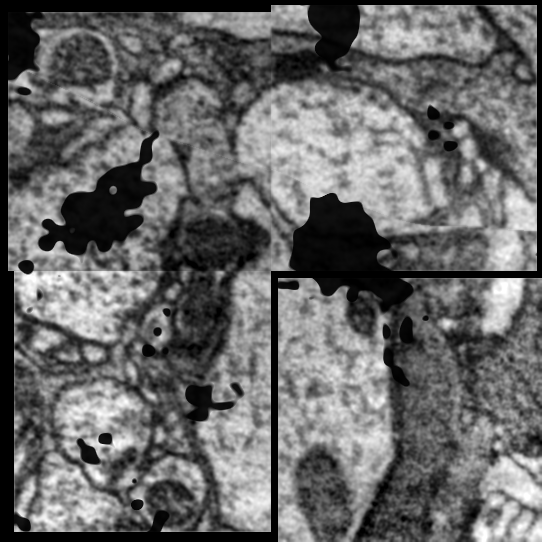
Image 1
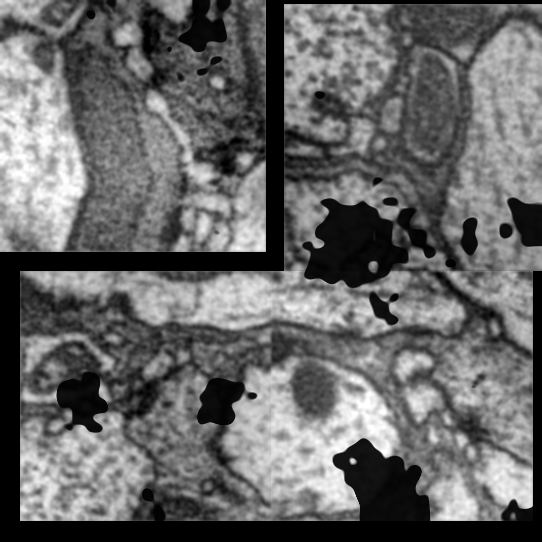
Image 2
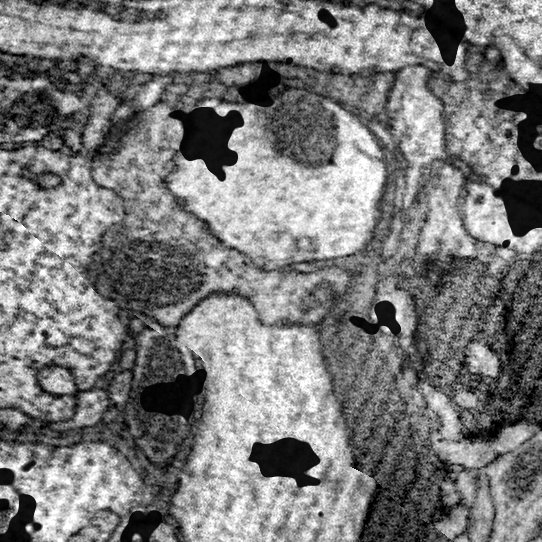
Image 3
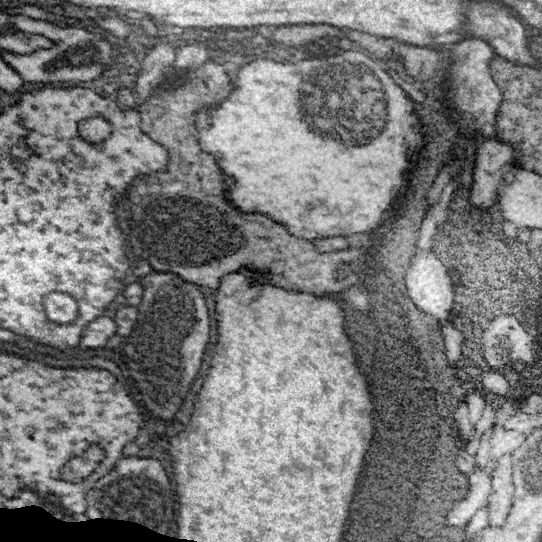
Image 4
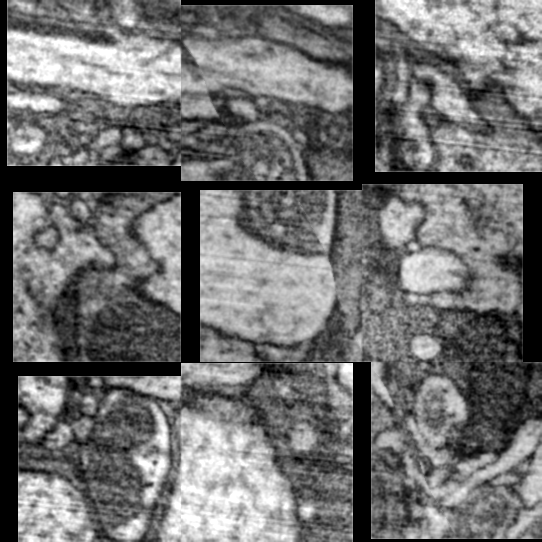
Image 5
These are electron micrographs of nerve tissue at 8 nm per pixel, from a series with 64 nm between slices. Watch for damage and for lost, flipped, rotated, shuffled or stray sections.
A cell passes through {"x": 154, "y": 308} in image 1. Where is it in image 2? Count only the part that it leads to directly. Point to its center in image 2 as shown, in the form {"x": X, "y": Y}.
{"x": 391, "y": 112}

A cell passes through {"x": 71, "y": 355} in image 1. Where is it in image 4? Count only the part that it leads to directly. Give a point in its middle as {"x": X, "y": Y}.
{"x": 0, "y": 334}

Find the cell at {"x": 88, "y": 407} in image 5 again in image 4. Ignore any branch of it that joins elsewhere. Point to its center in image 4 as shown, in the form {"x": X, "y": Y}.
{"x": 133, "y": 292}

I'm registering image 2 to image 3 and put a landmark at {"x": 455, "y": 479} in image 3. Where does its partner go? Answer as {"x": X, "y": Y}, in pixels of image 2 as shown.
{"x": 192, "y": 198}

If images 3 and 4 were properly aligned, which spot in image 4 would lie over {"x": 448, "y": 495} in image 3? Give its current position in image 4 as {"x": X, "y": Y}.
{"x": 467, "y": 476}

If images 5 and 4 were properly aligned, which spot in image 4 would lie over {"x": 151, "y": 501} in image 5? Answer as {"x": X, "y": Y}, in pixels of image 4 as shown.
{"x": 193, "y": 393}

